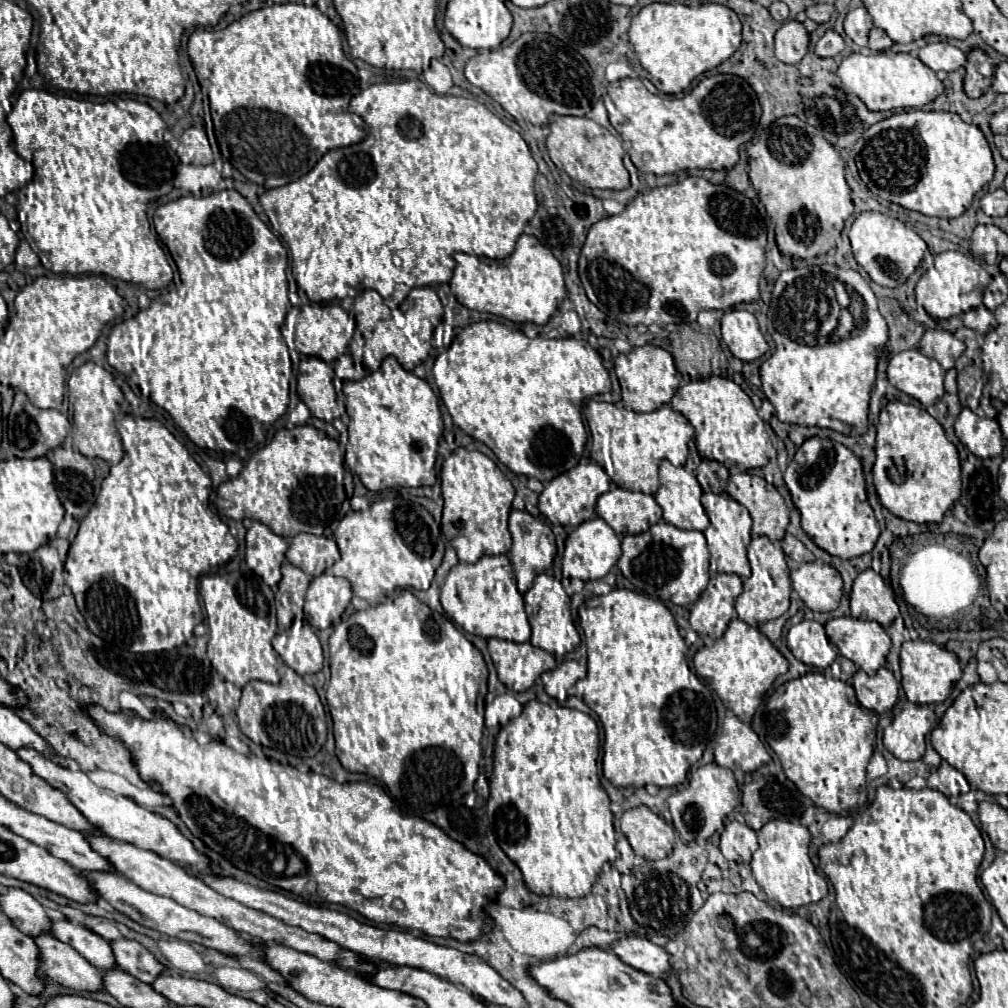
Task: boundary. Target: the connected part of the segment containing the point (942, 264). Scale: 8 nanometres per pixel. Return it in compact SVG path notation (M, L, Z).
M944 251L934 257L934 267L928 269L915 287L916 303L926 309L928 315L936 319L950 319L962 315L964 311L982 305L984 285L980 283L980 265L972 255L962 255L958 251Z

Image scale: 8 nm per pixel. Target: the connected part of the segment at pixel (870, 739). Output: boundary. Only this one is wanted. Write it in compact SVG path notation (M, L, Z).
M806 673L780 685L766 703L766 741L778 755L786 777L820 809L842 813L866 805L866 767L872 757L876 739L876 723L872 713L860 707L852 685L824 677L822 673Z

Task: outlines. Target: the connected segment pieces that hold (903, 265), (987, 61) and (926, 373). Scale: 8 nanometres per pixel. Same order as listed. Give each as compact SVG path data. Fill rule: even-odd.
M876 211L860 213L854 219L848 231L848 237L850 237L852 253L858 265L864 267L864 271L870 275L874 283L884 287L900 287L914 273L914 269L920 265L926 253L926 243L916 231L908 229L898 219L876 213Z
M974 49L968 53L968 63L966 63L966 75L964 75L964 91L968 97L976 99L984 95L994 79L994 65L992 59L980 51Z
M918 349L894 355L888 363L886 375L896 389L914 397L924 407L934 405L944 395L944 369Z

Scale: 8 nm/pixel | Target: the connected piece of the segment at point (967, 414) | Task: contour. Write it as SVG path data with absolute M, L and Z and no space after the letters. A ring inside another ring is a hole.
M964 407L962 413L958 415L954 429L960 443L966 445L980 459L996 457L1004 449L1000 425L994 419L978 417L968 407Z

